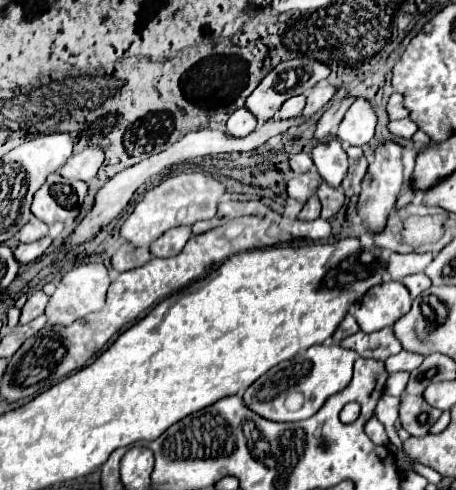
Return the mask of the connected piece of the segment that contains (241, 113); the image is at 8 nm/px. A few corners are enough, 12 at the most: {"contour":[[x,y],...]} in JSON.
{"contour":[[237,108],[227,120],[229,136],[247,136],[257,118]]}

